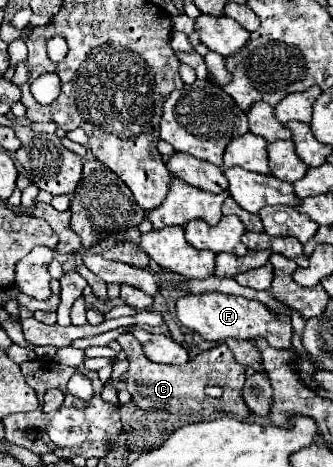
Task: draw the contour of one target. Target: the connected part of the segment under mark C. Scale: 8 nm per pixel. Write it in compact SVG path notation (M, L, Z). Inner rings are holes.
M121 334L120 346L128 354L126 358L130 362L130 368L126 372L126 386L138 408L168 410L172 414L186 414L186 416L194 416L194 418L202 418L202 420L210 420L220 414L234 414L238 418L246 418L250 414L250 410L244 404L242 394L238 390L244 384L244 366L234 360L234 354L230 352L228 346L224 346L224 344L214 346L214 348L194 356L184 366L148 362L148 358L144 358L140 342L132 334ZM206 386L224 386L226 392L220 398L210 398L204 392Z

